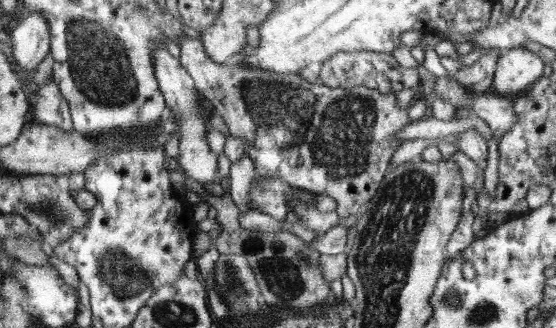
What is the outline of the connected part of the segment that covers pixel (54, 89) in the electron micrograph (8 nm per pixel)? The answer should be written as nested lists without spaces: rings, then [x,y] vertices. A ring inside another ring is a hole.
[[[53,74],[50,75],[50,80],[46,84],[39,85],[27,79],[23,81],[23,84],[27,89],[28,97],[33,98],[34,117],[32,121],[59,127],[64,131],[73,130],[68,102],[53,80]]]

